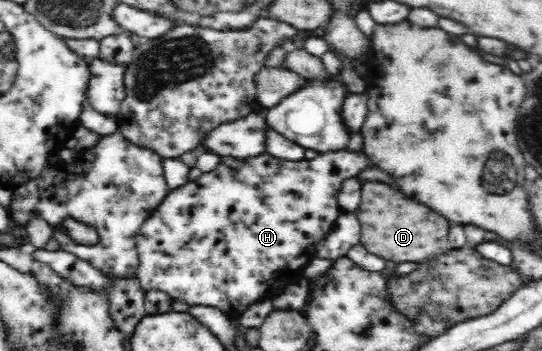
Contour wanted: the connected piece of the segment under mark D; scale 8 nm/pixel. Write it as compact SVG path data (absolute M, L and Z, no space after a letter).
M371 181L362 182L361 190L361 207L357 209L357 217L361 221L361 245L373 253L379 255L383 259L391 259L395 263L399 261L423 261L427 259L431 253L435 253L435 249L439 247L439 235L443 229L443 239L445 239L445 229L449 227L449 223L445 219L439 217L429 217L425 215L425 211L429 211L429 207L405 199L405 195L401 195L399 191L393 191L389 185L385 183L371 183Z

